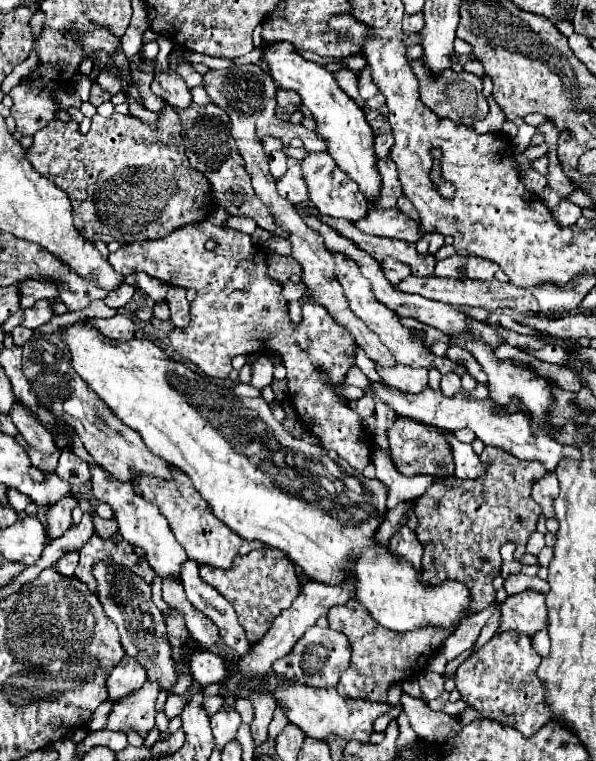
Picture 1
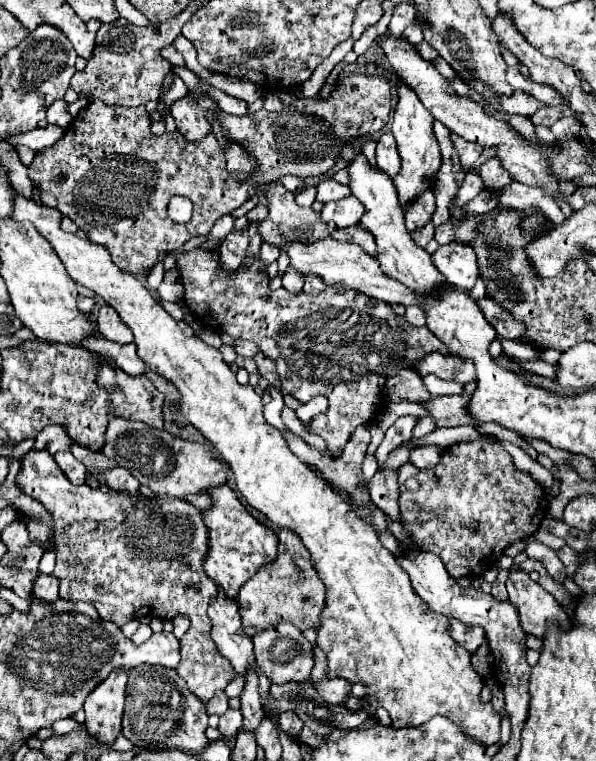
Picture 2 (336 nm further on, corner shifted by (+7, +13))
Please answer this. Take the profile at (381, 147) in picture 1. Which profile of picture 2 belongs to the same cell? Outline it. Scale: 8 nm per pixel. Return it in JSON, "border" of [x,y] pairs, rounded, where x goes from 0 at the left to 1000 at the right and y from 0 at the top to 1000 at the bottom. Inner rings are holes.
{"border":[[[656,175],[639,177],[639,183],[633,185],[633,219],[653,233],[663,233],[673,222],[673,206]]]}

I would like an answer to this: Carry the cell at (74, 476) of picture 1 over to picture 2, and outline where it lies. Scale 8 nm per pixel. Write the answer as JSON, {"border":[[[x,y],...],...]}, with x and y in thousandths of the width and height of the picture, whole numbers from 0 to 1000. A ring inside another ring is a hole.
{"border":[[[109,593],[109,595],[96,595],[96,598],[92,598],[92,606],[99,608],[102,619],[116,627],[116,632],[119,632],[122,637],[143,637],[143,629],[146,629],[143,611],[133,608],[116,593]]]}

